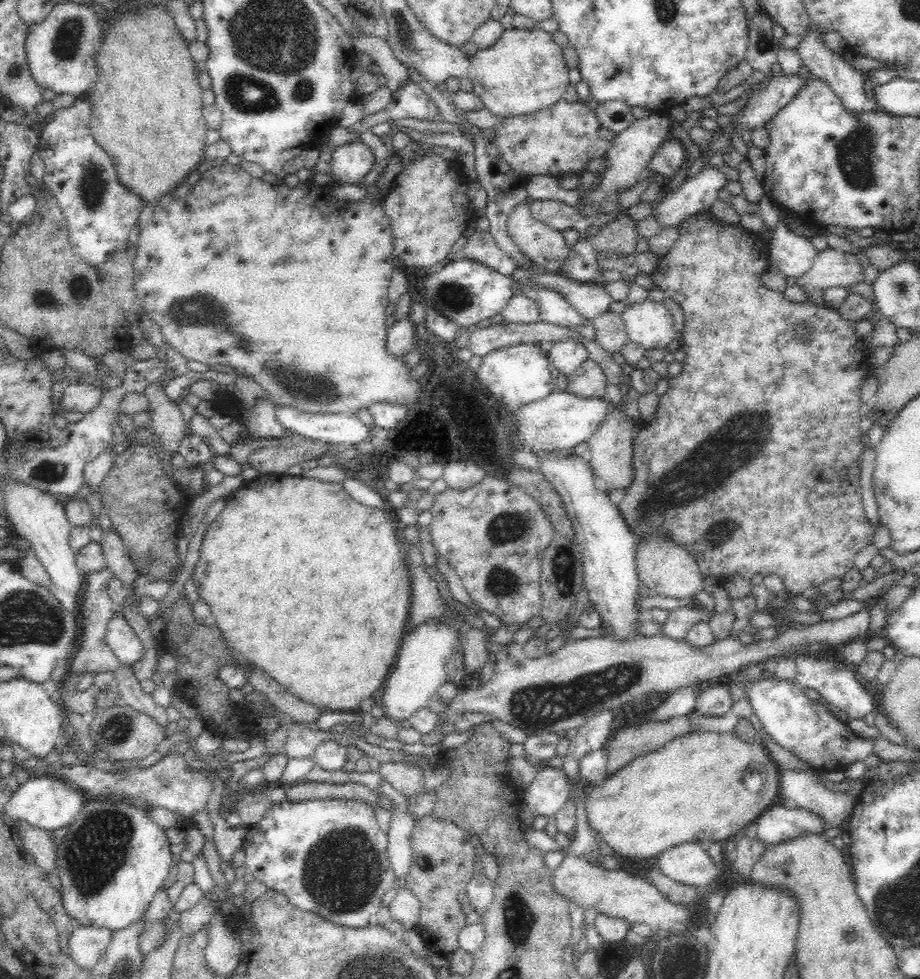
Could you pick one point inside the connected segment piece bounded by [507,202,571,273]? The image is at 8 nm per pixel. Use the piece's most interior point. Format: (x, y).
(546, 248)

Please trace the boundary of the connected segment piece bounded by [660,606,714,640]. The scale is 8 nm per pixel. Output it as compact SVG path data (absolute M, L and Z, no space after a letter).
M676 608L669 612L668 618L662 624L662 632L672 639L684 639L689 628L692 628L696 622L708 622L714 611L706 610L706 608Z

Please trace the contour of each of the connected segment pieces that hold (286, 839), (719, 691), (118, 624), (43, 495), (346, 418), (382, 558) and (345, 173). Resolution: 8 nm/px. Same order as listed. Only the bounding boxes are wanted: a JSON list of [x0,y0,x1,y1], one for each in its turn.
[[242,798,396,928],[695,680,733,716],[104,614,145,665],[1,478,85,600],[276,406,369,447],[192,474,411,712],[331,142,374,184]]

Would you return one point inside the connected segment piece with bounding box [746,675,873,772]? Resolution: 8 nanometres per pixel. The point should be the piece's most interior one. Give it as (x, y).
(802, 726)

